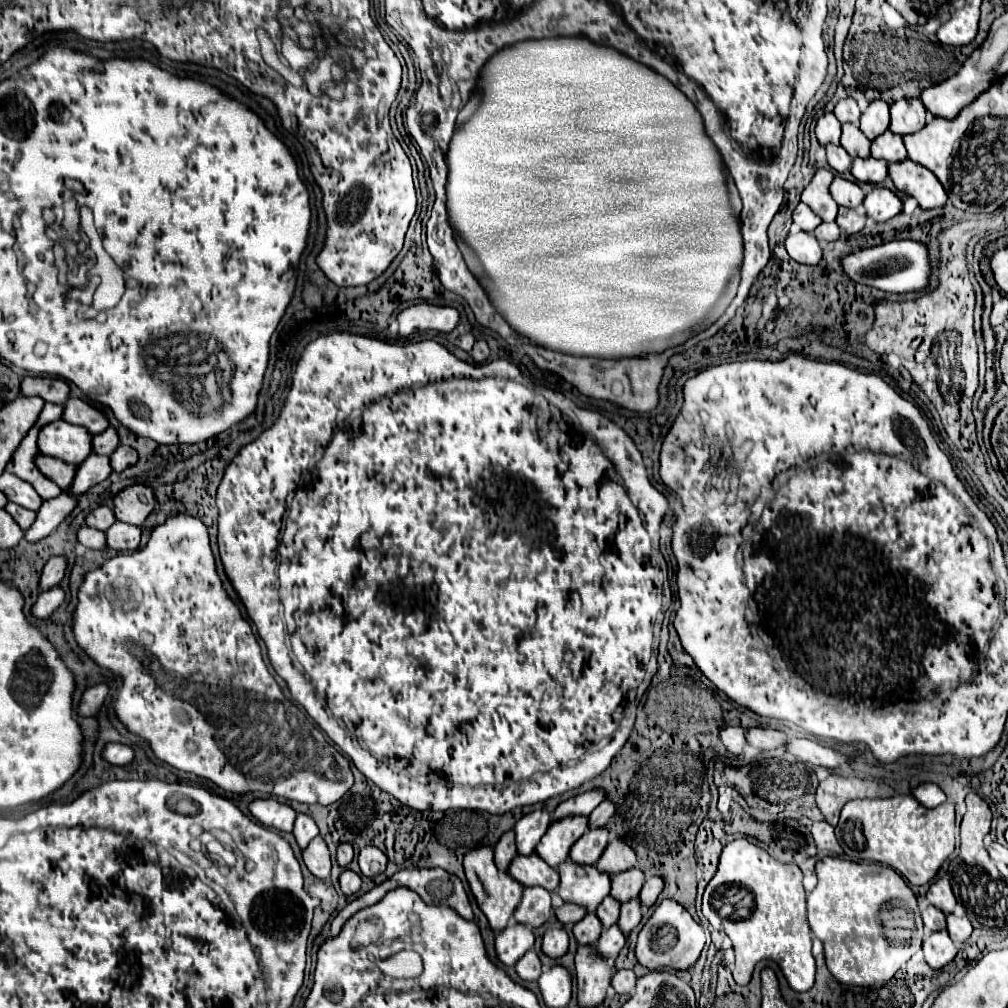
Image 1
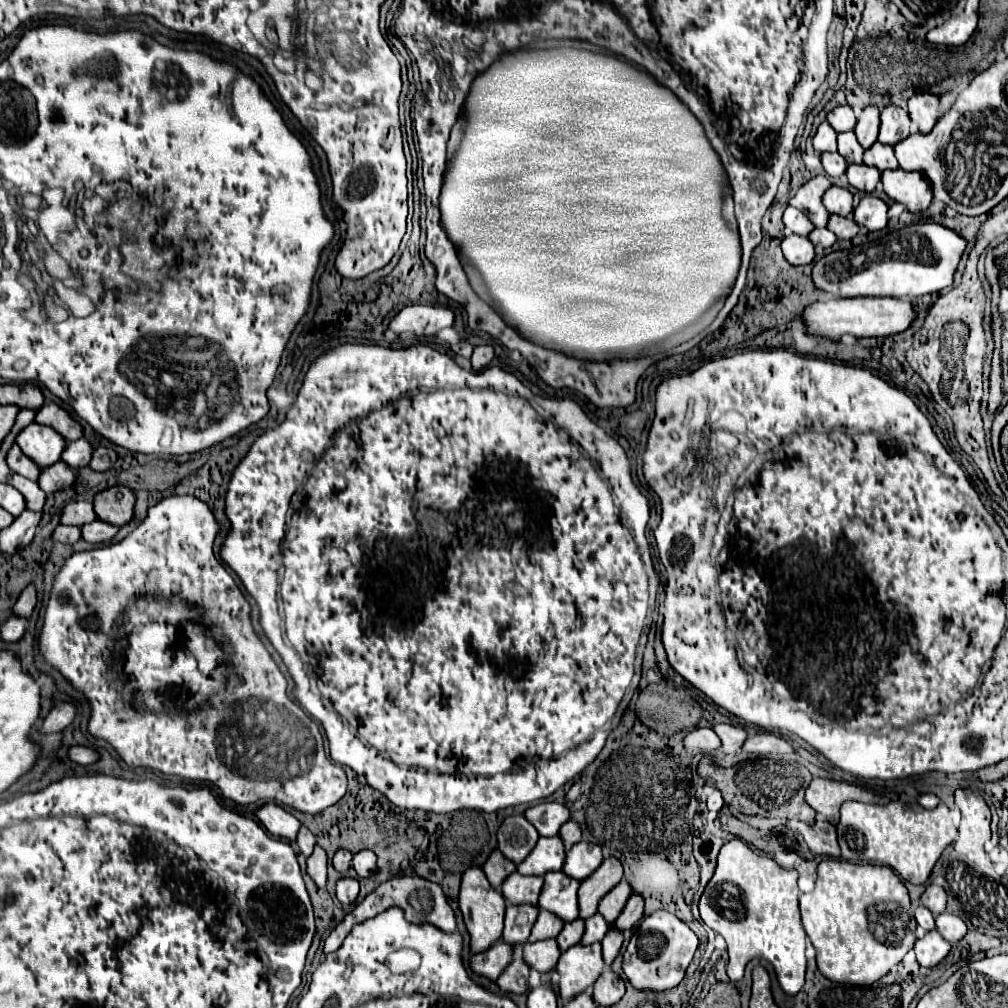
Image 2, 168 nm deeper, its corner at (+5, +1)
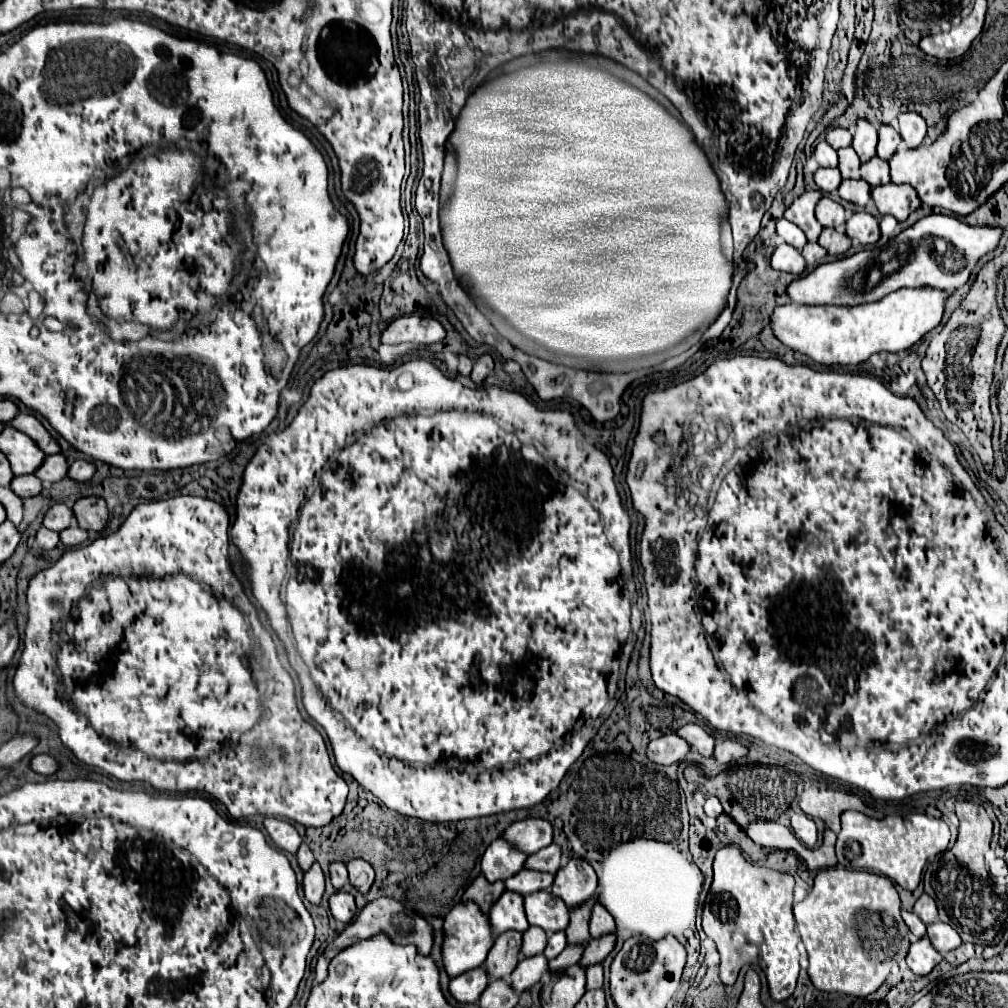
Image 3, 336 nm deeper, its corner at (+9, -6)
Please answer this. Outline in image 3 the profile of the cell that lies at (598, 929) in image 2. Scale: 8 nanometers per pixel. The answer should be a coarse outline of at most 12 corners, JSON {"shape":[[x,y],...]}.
{"shape":[[569,945],[549,971],[565,971],[581,959],[585,945]]}

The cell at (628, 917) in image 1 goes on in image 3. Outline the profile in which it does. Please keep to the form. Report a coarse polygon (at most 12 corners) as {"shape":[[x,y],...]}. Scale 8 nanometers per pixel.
{"shape":[[603,967],[587,969],[587,991],[603,987]]}

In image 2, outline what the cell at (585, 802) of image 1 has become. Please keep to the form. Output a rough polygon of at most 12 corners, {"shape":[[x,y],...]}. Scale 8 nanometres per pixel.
{"shape":[[543,802],[525,812],[541,836],[555,836],[569,808]]}

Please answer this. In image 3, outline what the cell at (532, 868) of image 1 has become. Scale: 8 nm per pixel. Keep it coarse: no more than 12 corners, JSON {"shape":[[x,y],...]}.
{"shape":[[505,891],[489,913],[491,931],[529,927],[523,897]]}

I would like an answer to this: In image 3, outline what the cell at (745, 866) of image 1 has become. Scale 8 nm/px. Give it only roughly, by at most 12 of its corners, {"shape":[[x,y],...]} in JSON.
{"shape":[[717,851],[703,929],[721,983],[759,965],[771,999],[799,977],[795,879]]}

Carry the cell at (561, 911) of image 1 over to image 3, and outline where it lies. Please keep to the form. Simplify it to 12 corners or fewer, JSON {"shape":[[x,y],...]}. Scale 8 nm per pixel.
{"shape":[[539,927],[523,933],[521,955],[533,957],[543,953],[547,933]]}

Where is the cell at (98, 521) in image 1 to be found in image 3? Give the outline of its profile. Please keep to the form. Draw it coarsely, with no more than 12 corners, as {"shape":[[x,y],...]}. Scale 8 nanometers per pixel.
{"shape":[[51,505],[43,525],[63,531],[73,523],[73,511],[67,505]]}

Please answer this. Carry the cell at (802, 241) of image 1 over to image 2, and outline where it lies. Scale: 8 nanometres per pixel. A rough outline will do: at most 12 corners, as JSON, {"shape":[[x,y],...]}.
{"shape":[[785,236],[785,258],[793,266],[811,264],[815,258],[811,240]]}

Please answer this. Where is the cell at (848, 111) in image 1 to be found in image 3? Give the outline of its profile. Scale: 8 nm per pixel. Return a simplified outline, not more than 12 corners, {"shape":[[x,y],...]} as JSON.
{"shape":[[843,127],[827,131],[827,143],[833,149],[849,147],[851,133]]}

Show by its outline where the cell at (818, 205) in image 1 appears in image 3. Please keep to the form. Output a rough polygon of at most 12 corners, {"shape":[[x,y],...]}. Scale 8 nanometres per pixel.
{"shape":[[807,191],[783,215],[803,229],[807,241],[817,241],[823,229],[815,205],[823,193]]}

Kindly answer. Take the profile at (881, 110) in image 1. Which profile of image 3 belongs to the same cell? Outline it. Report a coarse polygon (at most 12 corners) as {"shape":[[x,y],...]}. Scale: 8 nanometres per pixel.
{"shape":[[857,121],[851,147],[861,163],[875,155],[877,129]]}

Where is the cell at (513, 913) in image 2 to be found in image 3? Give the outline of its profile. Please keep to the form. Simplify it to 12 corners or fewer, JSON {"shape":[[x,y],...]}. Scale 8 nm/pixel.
{"shape":[[501,933],[483,963],[489,979],[519,963],[521,933]]}

